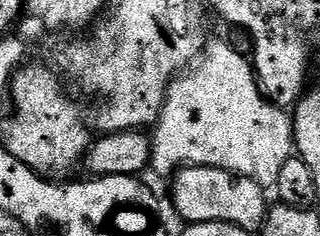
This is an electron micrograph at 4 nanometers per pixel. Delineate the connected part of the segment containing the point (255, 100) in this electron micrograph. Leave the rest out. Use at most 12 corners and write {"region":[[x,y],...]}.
{"region":[[210,39],[169,85],[151,168],[273,186],[292,115],[246,53]]}

